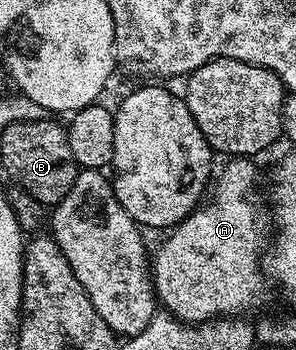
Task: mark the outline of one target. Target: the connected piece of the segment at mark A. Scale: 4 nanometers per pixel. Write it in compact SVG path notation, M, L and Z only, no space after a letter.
M237 156L226 162L229 163L212 183L213 199L198 205L193 213L172 227L164 235L166 238L162 240L157 255L154 253L151 258L151 277L158 303L179 322L196 324L217 320L222 316L244 315L241 313L251 309L265 290L263 255L271 238L271 218L266 207L264 210L257 203L257 170L245 156Z

